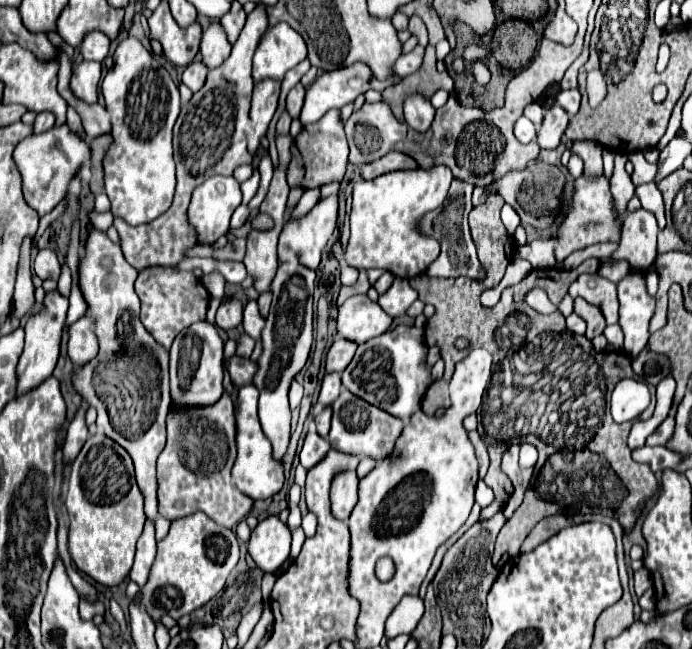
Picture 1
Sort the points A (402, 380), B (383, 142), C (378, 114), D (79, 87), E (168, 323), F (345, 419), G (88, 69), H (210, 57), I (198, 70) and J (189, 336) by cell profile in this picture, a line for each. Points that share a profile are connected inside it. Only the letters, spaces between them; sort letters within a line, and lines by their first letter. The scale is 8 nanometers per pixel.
A
B C
D G
E
F
H
I
J

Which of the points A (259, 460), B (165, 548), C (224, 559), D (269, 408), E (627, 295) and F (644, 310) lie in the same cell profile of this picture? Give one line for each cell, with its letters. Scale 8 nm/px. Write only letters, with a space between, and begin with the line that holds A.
A
B C
D
E F

